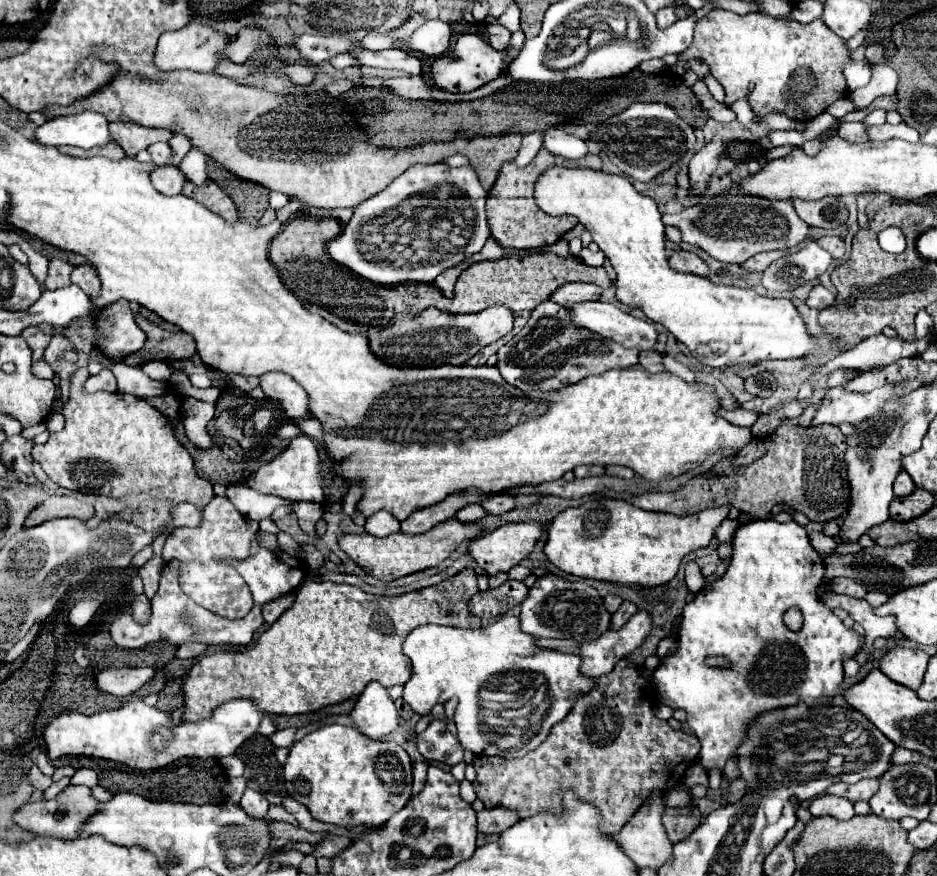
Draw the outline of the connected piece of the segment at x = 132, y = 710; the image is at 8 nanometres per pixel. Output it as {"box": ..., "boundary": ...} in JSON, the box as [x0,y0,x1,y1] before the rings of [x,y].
{"box":[43,700,263,770],"boundary":[[[131,700],[121,708],[103,710],[93,716],[77,712],[61,714],[43,728],[43,740],[51,760],[59,756],[93,756],[119,762],[135,770],[153,770],[183,756],[223,758],[235,754],[235,750],[257,732],[261,718],[263,714],[249,700],[231,700],[213,712],[211,718],[173,726],[171,714],[147,706],[143,700]]]}

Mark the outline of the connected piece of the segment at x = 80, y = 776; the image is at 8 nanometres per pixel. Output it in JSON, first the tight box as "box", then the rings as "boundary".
{"box":[71,768,97,786],"boundary":[[[81,768],[77,770],[73,776],[71,776],[71,786],[77,786],[77,784],[83,784],[83,786],[97,786],[97,772],[95,770],[89,770],[89,768]]]}

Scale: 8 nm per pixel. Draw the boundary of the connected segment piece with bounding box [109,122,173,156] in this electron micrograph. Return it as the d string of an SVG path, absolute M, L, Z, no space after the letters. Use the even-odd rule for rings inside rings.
M111 122L109 132L127 156L135 156L139 150L145 150L155 142L167 142L173 136L169 130L141 128L131 122Z

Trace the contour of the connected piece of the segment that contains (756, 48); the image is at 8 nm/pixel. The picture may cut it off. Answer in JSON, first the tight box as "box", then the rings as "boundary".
{"box":[677,8,847,120],"boundary":[[[713,8],[695,22],[693,44],[677,54],[679,60],[703,60],[711,74],[725,88],[725,104],[731,106],[741,96],[749,98],[755,112],[781,112],[793,120],[813,120],[829,104],[847,96],[843,62],[847,48],[821,20],[811,24],[785,22],[761,12],[739,16],[729,10]]]}

